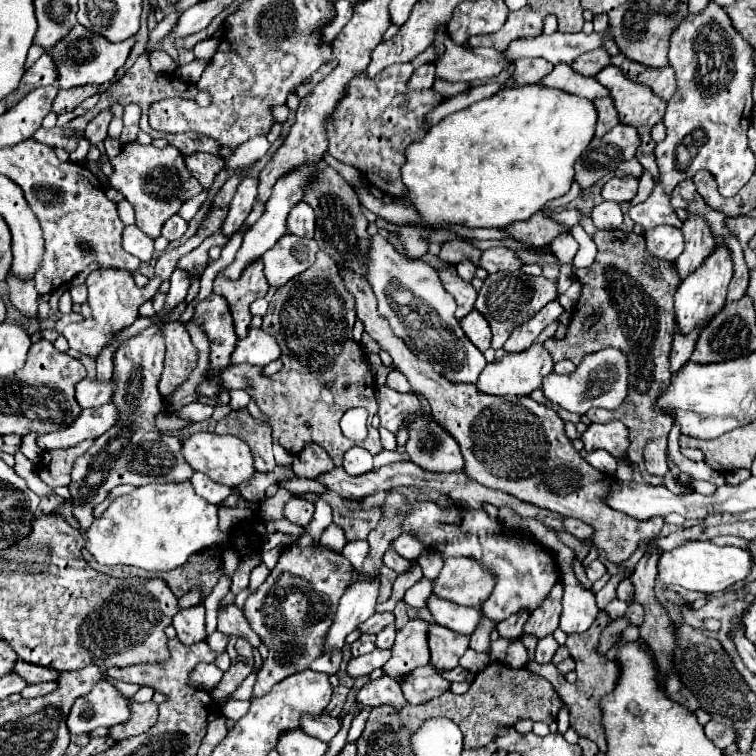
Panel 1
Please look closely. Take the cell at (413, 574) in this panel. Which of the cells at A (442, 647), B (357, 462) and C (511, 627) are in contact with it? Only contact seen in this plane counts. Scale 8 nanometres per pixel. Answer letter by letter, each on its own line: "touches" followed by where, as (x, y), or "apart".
A: apart
B: apart
C: apart

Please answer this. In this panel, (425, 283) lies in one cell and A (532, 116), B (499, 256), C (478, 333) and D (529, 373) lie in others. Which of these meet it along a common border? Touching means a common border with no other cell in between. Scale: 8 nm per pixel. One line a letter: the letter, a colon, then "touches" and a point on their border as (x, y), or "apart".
A: touches (409, 257)
B: apart
C: touches (469, 338)
D: touches (480, 372)

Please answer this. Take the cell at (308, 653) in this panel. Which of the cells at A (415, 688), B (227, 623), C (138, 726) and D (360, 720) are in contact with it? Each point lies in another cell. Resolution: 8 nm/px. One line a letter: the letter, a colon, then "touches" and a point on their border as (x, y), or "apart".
A: apart
B: touches (251, 627)
C: apart
D: apart

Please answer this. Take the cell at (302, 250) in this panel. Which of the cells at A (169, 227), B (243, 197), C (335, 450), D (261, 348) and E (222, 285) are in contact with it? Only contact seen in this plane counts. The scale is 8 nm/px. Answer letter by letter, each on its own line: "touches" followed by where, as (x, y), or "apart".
A: apart
B: apart
C: touches (302, 272)
D: apart
E: touches (263, 272)

